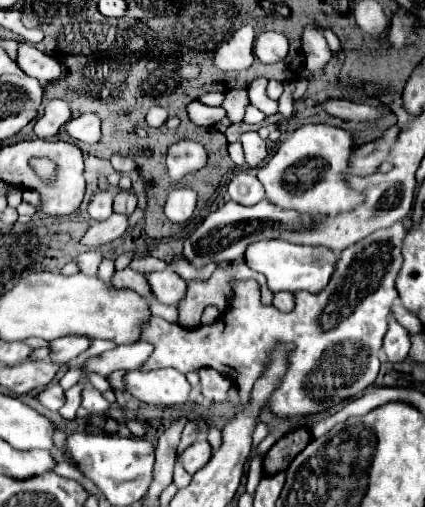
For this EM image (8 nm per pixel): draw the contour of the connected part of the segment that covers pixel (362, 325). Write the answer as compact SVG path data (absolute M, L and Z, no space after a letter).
M403 222L393 224L391 228L383 228L379 232L371 232L371 236L365 236L365 240L355 242L355 246L345 248L339 252L339 260L335 264L335 272L323 288L323 292L311 294L311 292L297 292L295 308L291 312L279 312L275 306L263 306L259 302L259 284L253 280L237 282L235 284L235 300L231 304L231 310L221 314L215 324L199 326L195 330L187 330L177 324L169 324L163 318L151 316L147 324L143 324L143 336L139 340L147 340L153 346L151 356L147 358L147 364L139 372L149 372L157 368L175 368L181 374L187 374L191 370L199 368L213 368L225 378L229 378L235 386L239 386L241 404L247 404L249 392L263 372L263 366L267 364L267 354L277 342L293 342L295 350L289 356L289 370L285 378L281 380L281 386L271 396L271 410L277 416L299 416L309 412L321 412L329 410L335 404L357 398L365 392L367 386L371 386L379 372L379 348L383 342L383 336L387 332L387 316L391 312L391 306L395 298L399 296L395 292L395 274L399 274L399 268L403 264L403 236L407 234L407 228Z

